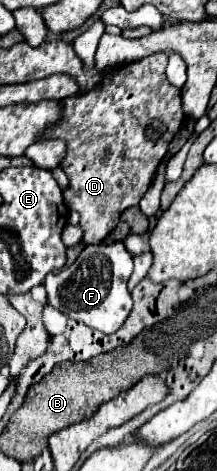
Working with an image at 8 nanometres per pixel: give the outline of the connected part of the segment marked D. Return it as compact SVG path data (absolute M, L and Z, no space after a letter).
M158 52L158 54L146 56L146 58L138 60L138 62L132 62L132 64L128 64L128 66L120 66L120 68L112 68L112 70L102 72L102 80L100 80L92 90L62 100L62 116L60 116L60 120L58 120L56 124L52 124L50 128L46 128L44 134L40 136L40 140L64 140L64 142L66 142L66 156L62 158L60 168L66 172L70 184L64 188L64 202L66 202L66 206L68 206L70 210L74 210L74 212L80 214L80 228L84 230L84 238L82 238L82 240L84 240L86 244L98 244L98 242L102 242L102 240L110 234L110 230L116 226L120 214L122 214L128 206L136 206L136 204L140 202L140 198L144 196L144 192L148 190L148 186L150 186L150 182L152 182L152 178L154 178L154 172L156 172L158 164L162 162L162 158L164 158L166 152L168 152L168 144L174 140L174 136L178 134L178 130L182 128L182 124L184 124L184 120L186 120L186 114L184 114L184 110L182 110L182 90L176 88L176 86L172 86L172 84L168 82L168 78L166 78L166 74L164 74L166 62L168 62L168 54Z

